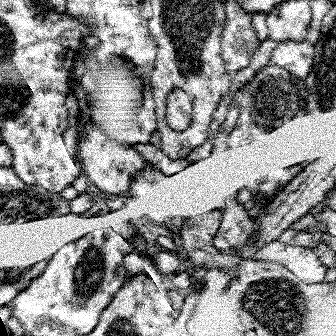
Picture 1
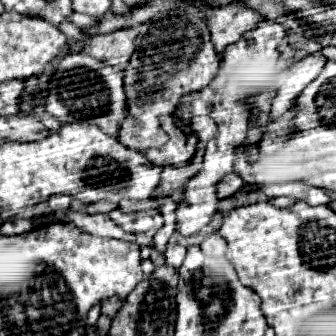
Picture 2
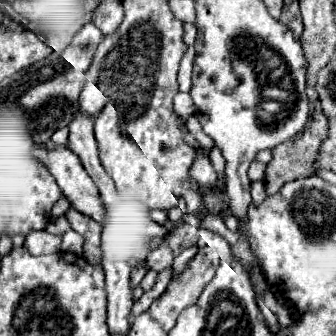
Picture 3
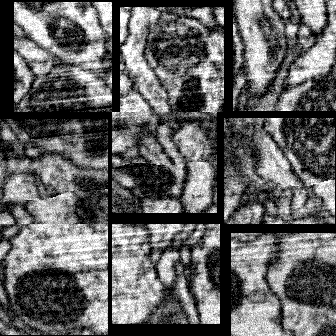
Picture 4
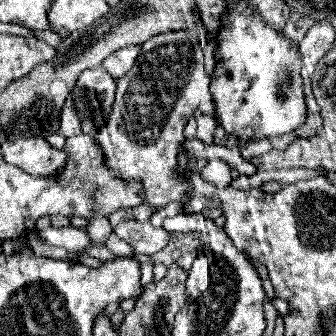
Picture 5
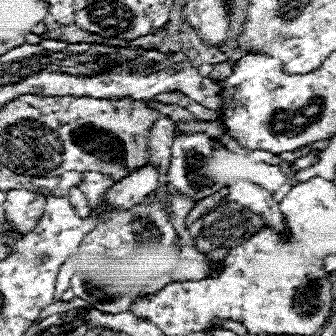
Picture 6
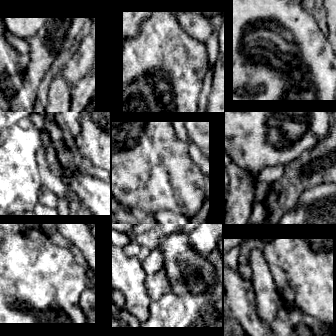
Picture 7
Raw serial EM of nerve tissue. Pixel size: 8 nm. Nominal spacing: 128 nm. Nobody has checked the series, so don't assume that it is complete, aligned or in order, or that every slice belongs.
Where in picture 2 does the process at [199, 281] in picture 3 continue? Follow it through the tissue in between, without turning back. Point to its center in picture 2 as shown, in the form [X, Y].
[142, 333]

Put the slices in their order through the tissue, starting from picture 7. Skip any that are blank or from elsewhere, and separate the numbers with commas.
7, 3, 5, 2, 1, 4, 6

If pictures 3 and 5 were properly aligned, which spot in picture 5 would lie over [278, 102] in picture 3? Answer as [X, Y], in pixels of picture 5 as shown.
[288, 97]

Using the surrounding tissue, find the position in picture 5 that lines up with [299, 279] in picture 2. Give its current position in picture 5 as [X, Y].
[297, 260]

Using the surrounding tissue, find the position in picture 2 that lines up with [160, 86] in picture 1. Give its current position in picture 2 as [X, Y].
[124, 143]

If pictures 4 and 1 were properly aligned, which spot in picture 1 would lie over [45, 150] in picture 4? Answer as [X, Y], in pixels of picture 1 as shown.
[142, 26]

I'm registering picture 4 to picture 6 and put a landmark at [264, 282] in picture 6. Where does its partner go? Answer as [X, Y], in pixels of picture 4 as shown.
[64, 257]

